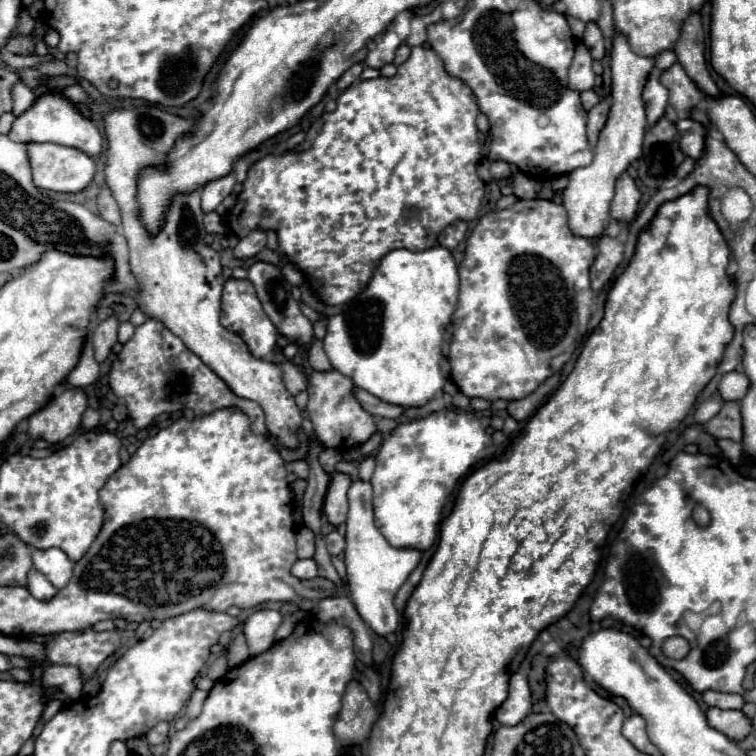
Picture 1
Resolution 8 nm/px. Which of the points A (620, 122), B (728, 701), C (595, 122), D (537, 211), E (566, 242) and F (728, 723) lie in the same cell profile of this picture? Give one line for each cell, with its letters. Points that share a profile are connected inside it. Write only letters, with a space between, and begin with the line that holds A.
A
B
C
D E
F

